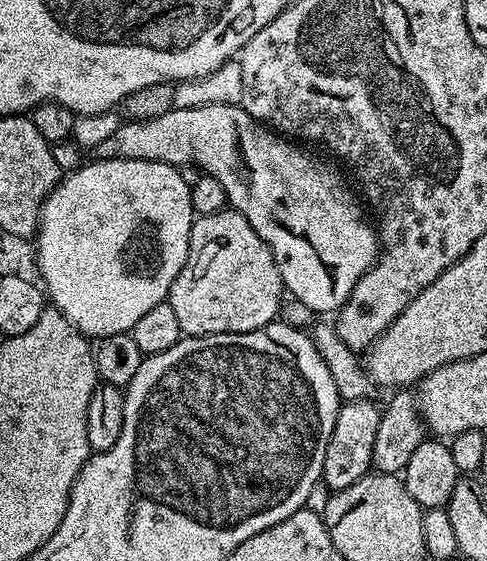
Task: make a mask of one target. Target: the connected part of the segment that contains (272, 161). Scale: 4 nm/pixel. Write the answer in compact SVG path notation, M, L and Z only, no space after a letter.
M205 104L201 108L175 108L154 120L120 121L117 130L101 142L97 154L100 158L164 162L213 176L225 188L230 209L245 216L253 224L253 232L273 252L284 291L305 309L316 310L319 316L331 316L347 303L357 280L375 265L381 247L376 227L369 221L356 191L347 187L346 180L329 163L302 148L307 149L256 122L242 105Z

